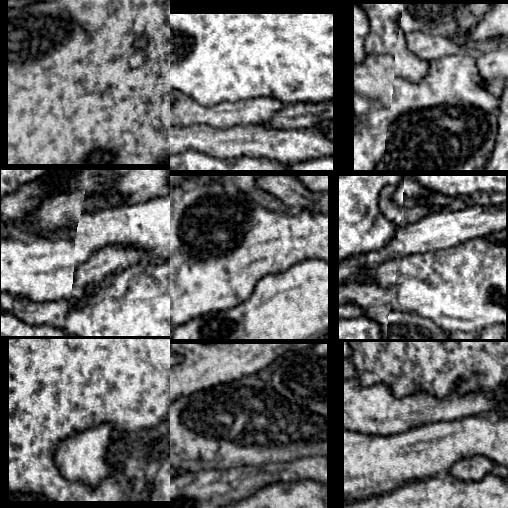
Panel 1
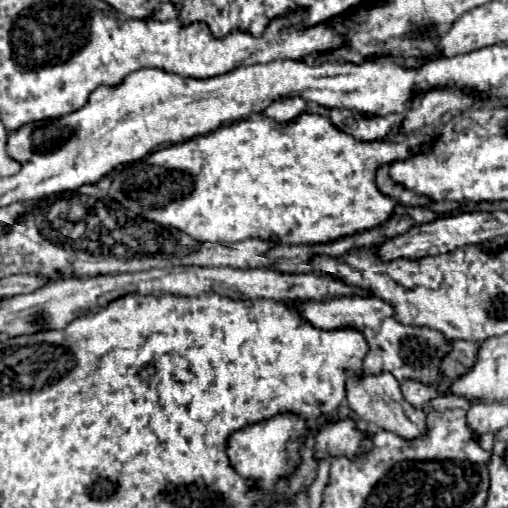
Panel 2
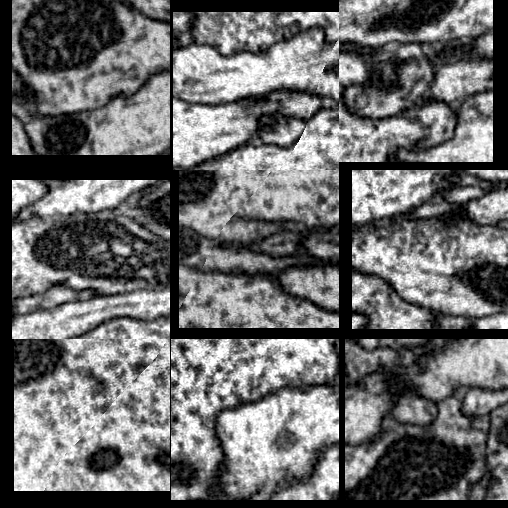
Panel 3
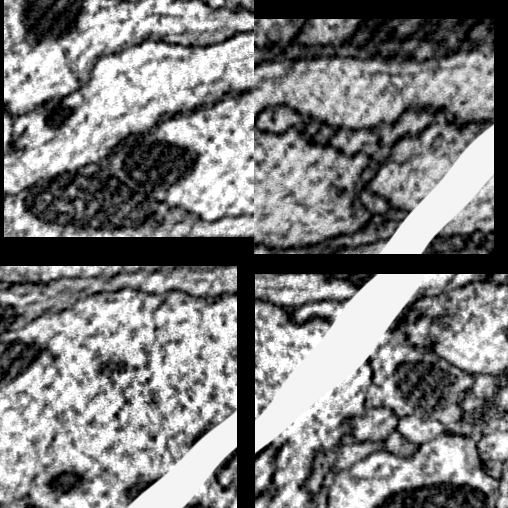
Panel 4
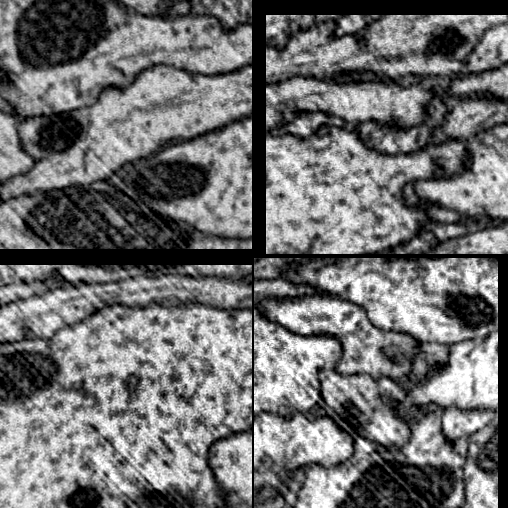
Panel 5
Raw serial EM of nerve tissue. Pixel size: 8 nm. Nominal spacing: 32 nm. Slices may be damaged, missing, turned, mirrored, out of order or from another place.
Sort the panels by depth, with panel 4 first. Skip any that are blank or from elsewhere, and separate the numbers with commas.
4, 1, 2, 5, 3

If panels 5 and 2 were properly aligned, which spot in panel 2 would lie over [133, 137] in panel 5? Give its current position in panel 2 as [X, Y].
[124, 141]

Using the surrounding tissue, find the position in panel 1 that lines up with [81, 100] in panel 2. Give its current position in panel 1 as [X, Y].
[248, 292]

